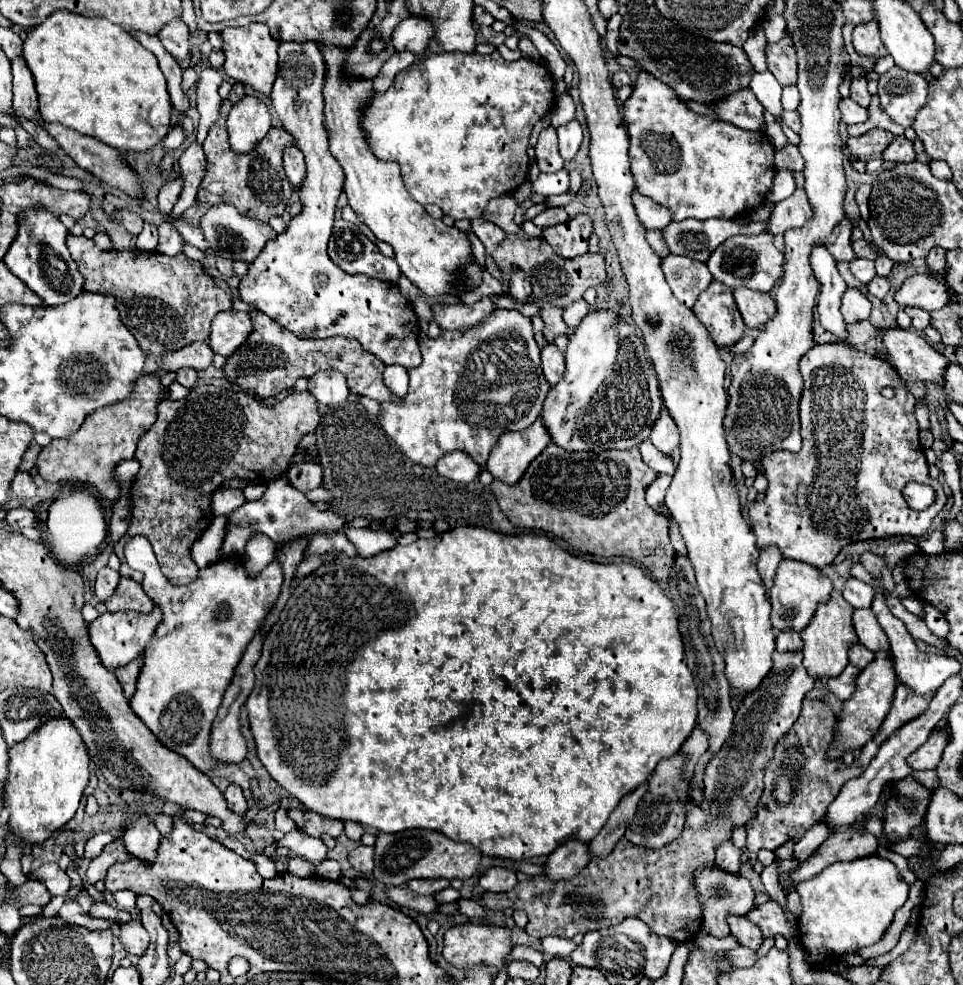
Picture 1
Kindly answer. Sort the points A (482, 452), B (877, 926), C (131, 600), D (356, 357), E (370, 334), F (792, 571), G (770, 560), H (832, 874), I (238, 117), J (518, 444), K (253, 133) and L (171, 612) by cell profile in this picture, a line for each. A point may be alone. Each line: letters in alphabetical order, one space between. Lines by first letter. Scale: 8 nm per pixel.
A
B H
C
D
E
F
G
I K
J
L

